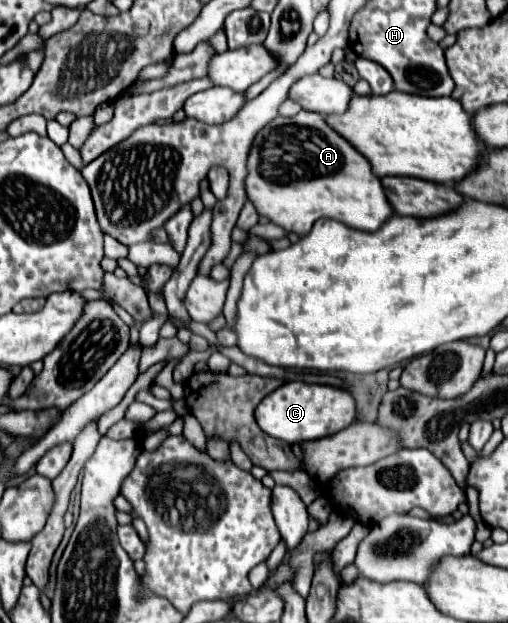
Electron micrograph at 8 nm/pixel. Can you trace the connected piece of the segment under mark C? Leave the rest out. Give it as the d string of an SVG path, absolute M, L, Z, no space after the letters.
M286 382L276 392L270 392L256 408L258 426L272 438L280 438L288 444L298 444L302 440L318 440L348 428L356 418L354 396L336 386L326 384L306 384L306 382Z

